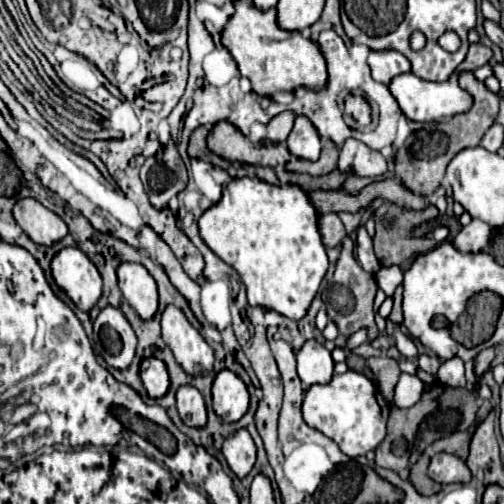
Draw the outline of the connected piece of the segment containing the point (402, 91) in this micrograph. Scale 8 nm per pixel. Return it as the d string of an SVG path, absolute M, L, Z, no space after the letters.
M406 72L406 74L400 74L400 76L392 78L392 82L388 84L388 90L396 98L400 110L404 112L404 116L414 120L414 122L440 120L444 116L460 114L460 112L464 112L464 110L468 110L472 106L472 96L458 86L458 76L456 74L452 74L452 78L448 82L434 84L434 82L420 80L412 72Z

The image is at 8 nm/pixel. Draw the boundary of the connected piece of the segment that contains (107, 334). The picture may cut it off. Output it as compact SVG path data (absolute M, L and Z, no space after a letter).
M106 306L94 320L94 344L108 366L128 368L136 352L136 334L120 308Z

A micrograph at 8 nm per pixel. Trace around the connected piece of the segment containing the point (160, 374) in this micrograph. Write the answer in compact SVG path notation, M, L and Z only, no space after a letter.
M154 356L142 360L140 378L142 378L150 398L162 398L168 392L170 380L168 380L168 370L162 360L158 360Z

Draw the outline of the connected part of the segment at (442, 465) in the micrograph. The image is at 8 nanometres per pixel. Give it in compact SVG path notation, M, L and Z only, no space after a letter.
M436 454L430 460L430 468L428 468L428 476L434 482L440 484L450 484L450 482L470 482L470 470L466 466L466 462L462 462L458 456L454 454Z

